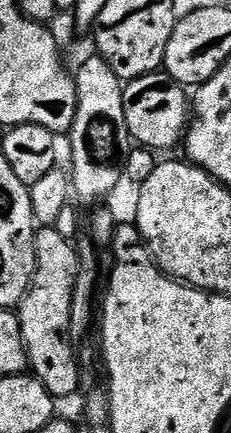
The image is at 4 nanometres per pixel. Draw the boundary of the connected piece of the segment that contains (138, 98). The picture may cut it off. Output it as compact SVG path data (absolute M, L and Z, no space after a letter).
M156 71L126 82L123 87L125 99L125 123L136 146L152 151L171 149L184 140L191 123L192 98L181 83L174 81L167 72Z

